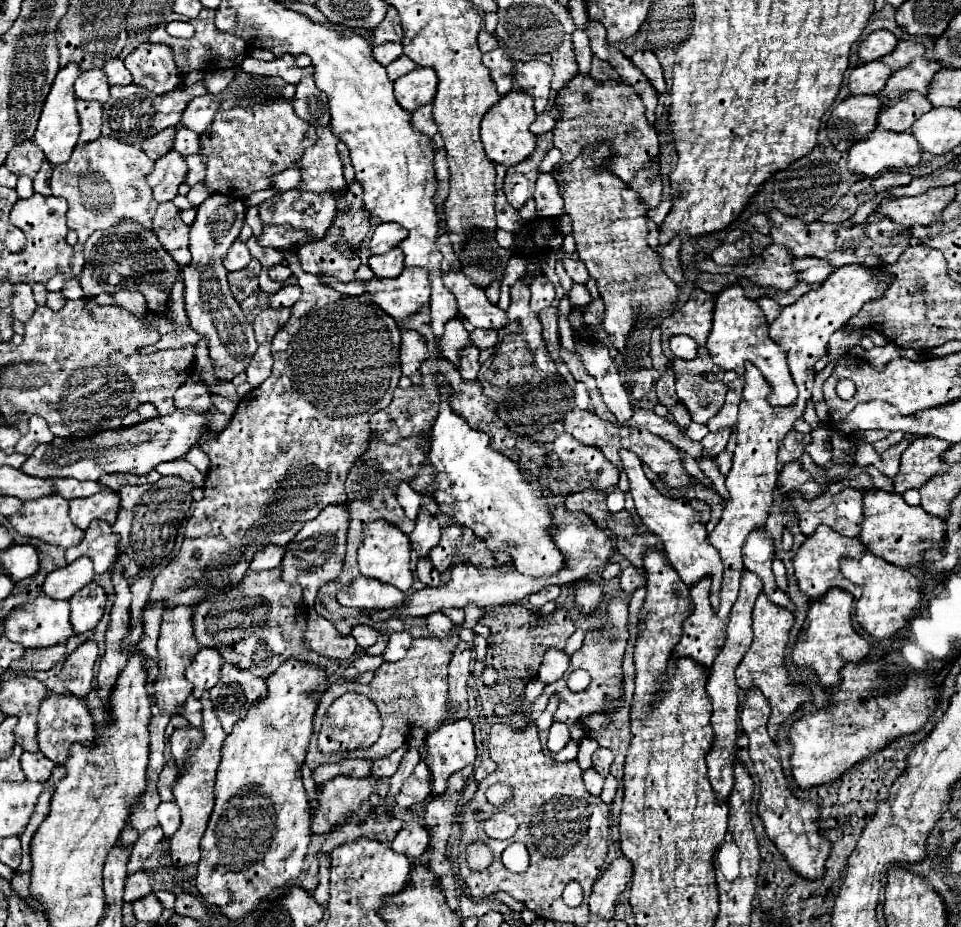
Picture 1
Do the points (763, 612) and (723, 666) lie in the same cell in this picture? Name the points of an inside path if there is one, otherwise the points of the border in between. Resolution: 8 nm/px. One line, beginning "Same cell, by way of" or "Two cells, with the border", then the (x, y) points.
Two cells, with the border (741, 693), (735, 679), (735, 671), (752, 645), (753, 609), (758, 596), (763, 591)

